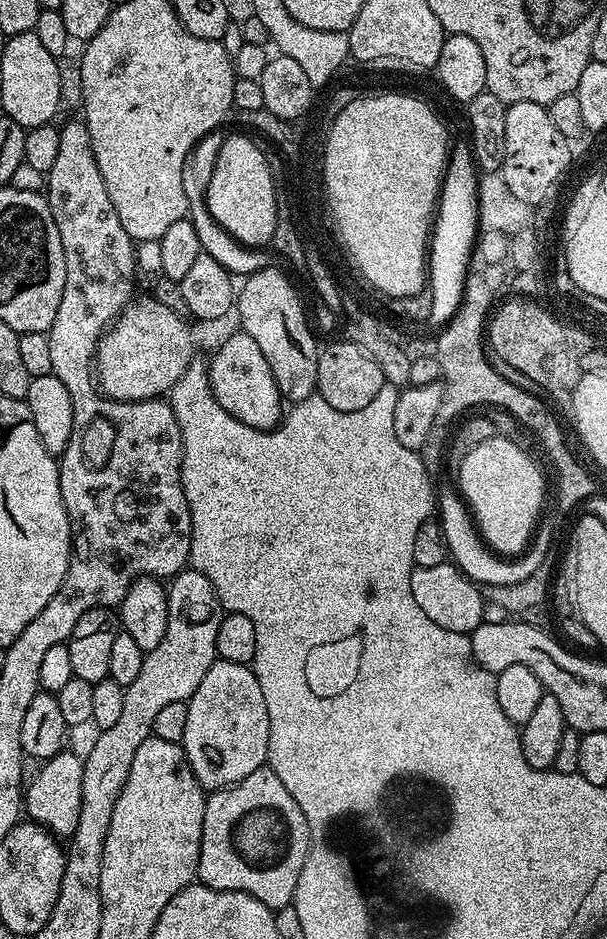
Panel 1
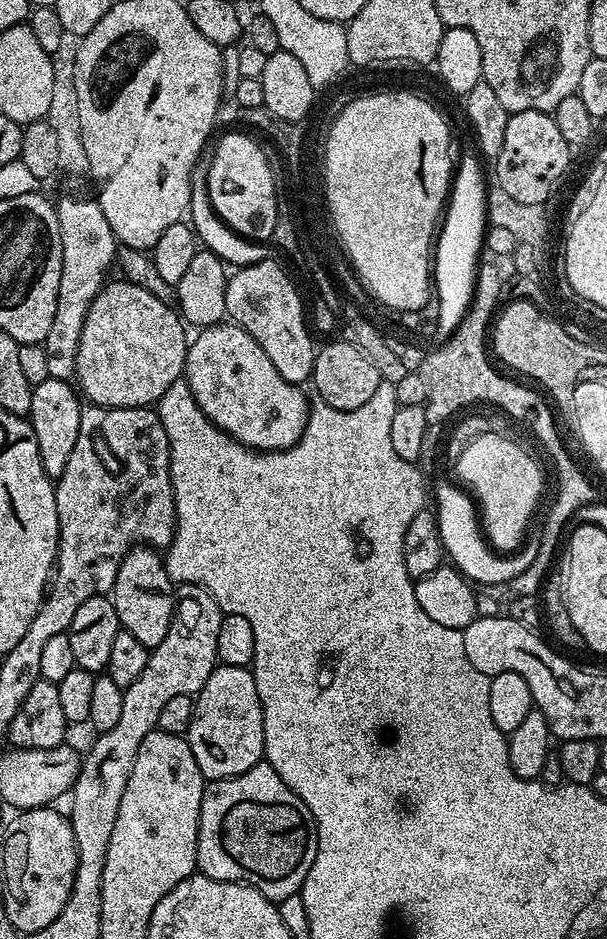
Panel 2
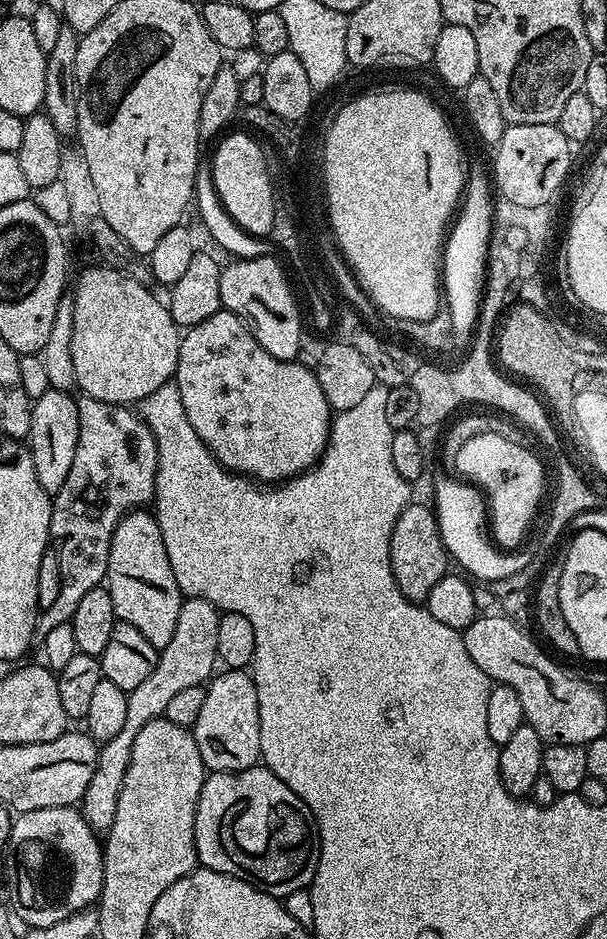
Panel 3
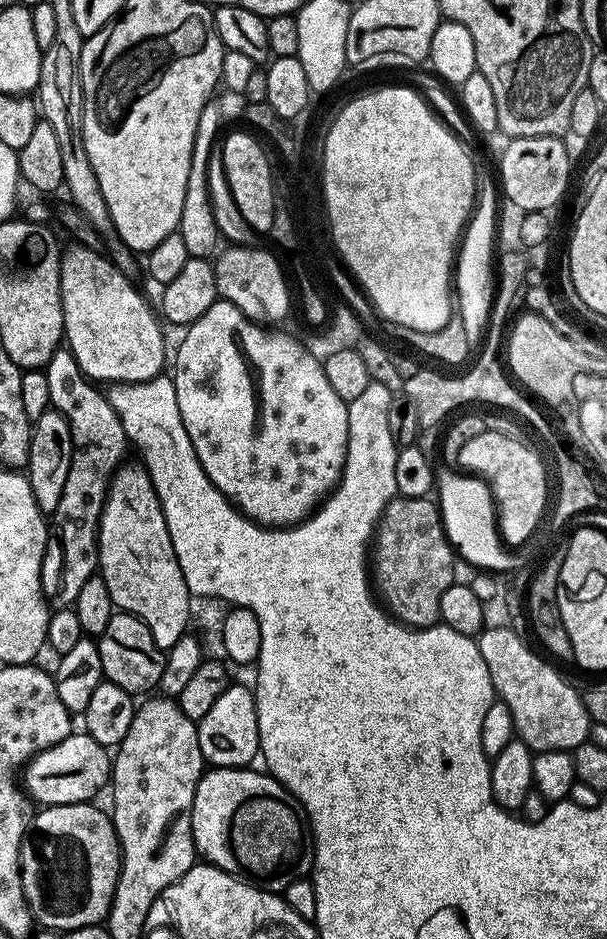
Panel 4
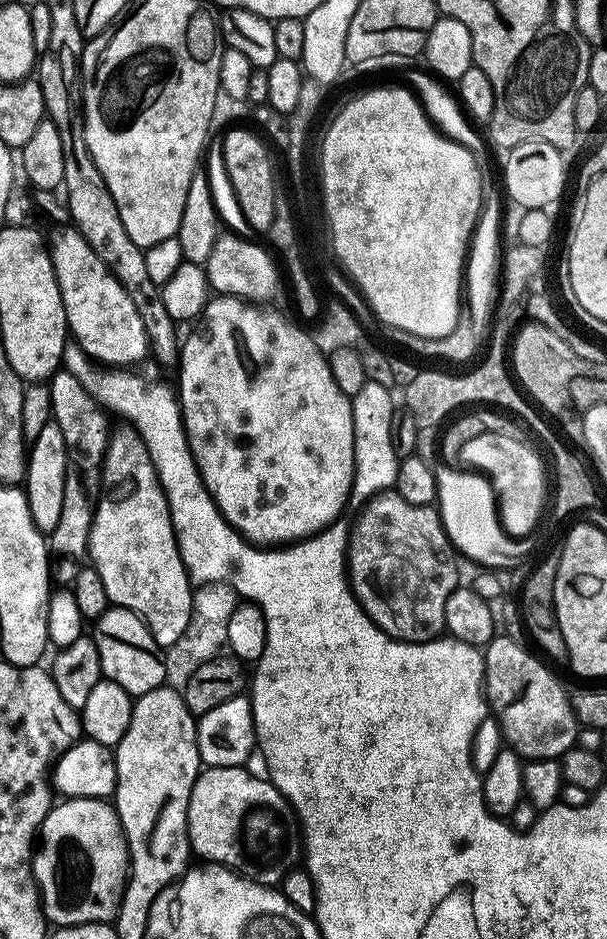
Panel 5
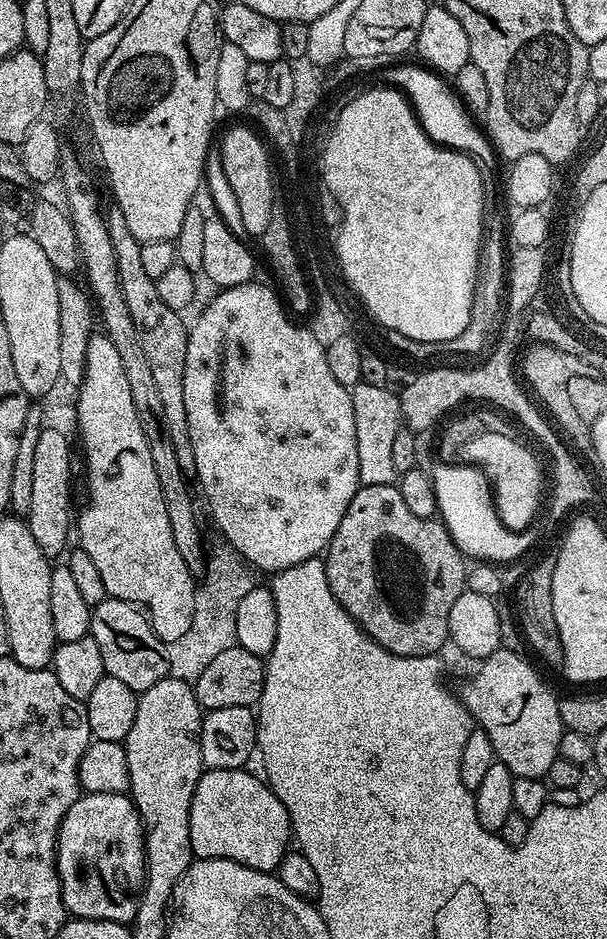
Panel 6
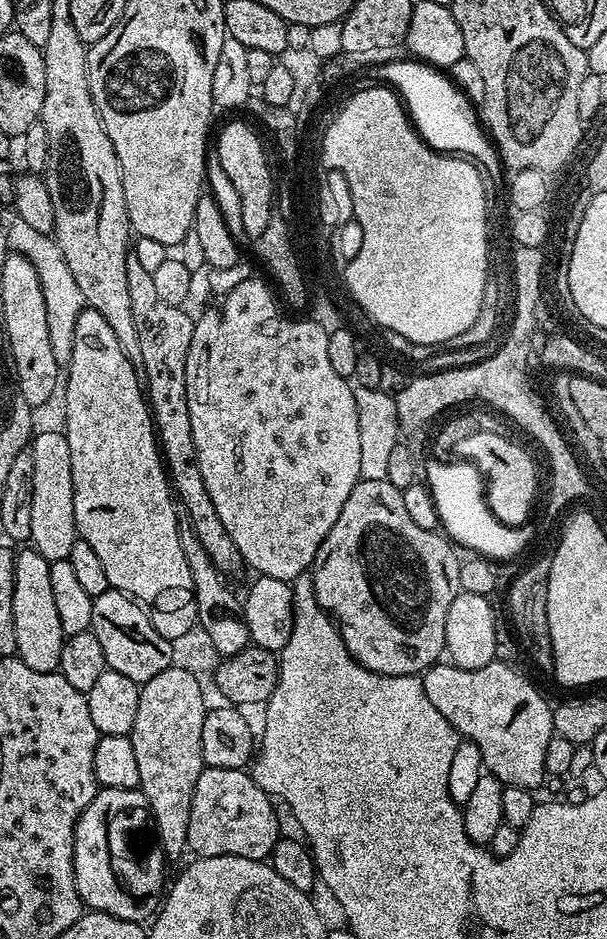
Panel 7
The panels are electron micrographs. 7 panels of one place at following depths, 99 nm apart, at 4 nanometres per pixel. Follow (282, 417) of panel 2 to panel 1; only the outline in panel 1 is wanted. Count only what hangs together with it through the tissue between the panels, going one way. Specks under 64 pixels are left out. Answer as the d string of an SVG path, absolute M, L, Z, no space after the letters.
M242 330L211 353L208 360L208 385L218 406L222 406L226 414L238 418L238 422L246 422L246 426L275 428L282 419L282 397L274 370L270 370L270 362L266 362L266 354L262 354L258 342L254 342L254 338Z

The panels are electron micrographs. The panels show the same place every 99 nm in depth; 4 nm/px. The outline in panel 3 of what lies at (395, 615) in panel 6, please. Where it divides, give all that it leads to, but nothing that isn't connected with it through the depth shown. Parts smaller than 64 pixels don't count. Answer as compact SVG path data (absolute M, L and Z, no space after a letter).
M409 503L402 510L398 522L394 526L394 534L390 544L390 562L394 570L394 578L398 590L407 600L417 602L427 601L430 590L434 585L449 575L450 557L447 548L444 547L444 539L440 533L440 522L436 519L435 511L424 504Z

